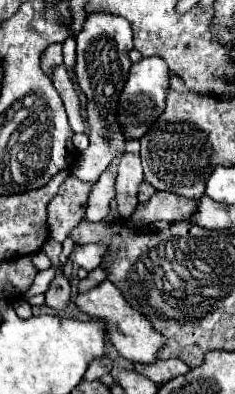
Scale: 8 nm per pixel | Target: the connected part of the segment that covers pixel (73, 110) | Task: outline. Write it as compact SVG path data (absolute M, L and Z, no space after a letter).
M58 65L54 69L52 83L54 83L56 91L60 93L64 105L66 105L66 113L68 113L68 119L70 119L70 127L74 131L84 131L84 119L80 115L80 99L78 99L78 93L74 89L74 83L70 81L64 65Z

